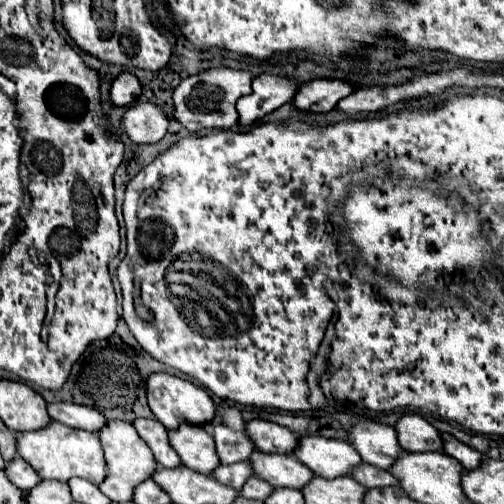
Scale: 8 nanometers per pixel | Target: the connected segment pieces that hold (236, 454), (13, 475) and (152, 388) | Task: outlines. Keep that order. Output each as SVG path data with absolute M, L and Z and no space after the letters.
M217 424L213 438L215 438L217 452L219 452L219 458L223 460L223 464L249 460L251 454L257 450L257 446L251 440L251 436L247 434L247 430L235 432L233 428L229 428L225 424Z
M17 456L7 468L5 468L5 472L7 472L7 476L11 478L11 482L15 484L15 486L19 486L21 490L31 490L31 488L35 488L35 484L39 484L43 478L31 468L31 464L27 464L21 456Z
M153 374L153 376L149 376L149 380L147 380L147 400L149 400L149 406L155 414L155 418L167 430L177 428L177 418L181 418L183 422L193 424L193 426L203 426L203 424L207 424L215 418L215 410L217 410L215 402L205 392L205 388L201 388L201 386L189 382L189 380L171 376L171 374Z

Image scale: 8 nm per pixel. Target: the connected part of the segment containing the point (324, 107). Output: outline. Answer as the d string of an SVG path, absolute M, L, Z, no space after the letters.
M315 78L307 84L303 84L295 96L295 106L299 110L311 110L311 112L329 112L337 106L337 102L345 96L349 96L355 88L345 80L335 78Z

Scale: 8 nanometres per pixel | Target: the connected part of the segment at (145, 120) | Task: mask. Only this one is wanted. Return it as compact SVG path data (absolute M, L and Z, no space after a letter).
M153 102L133 104L123 118L123 128L133 142L153 144L165 136L169 128L169 116Z

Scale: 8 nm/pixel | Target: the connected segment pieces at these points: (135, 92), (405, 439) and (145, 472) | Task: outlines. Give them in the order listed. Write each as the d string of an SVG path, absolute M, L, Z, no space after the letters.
M131 72L119 74L111 86L111 102L117 106L133 104L139 94L141 94L141 82Z
M407 414L399 418L395 426L399 434L399 444L407 452L441 452L443 440L437 428L433 428L425 418L417 414Z
M111 420L109 428L103 428L103 432L99 432L99 438L105 450L105 460L107 460L107 470L109 470L107 478L103 480L103 484L99 484L99 488L113 502L129 502L133 498L135 488L155 474L157 460L155 456L151 456L151 448L147 448L143 438L135 432L133 424L129 422Z

